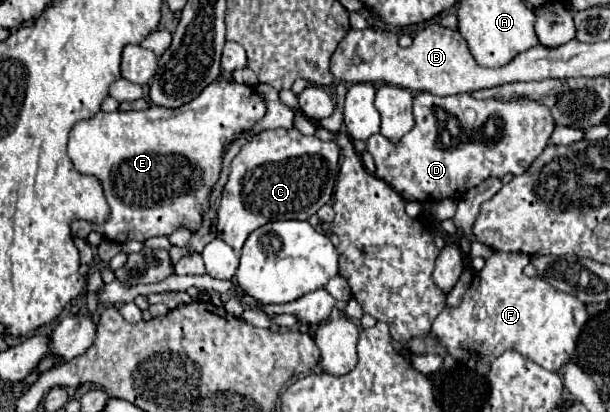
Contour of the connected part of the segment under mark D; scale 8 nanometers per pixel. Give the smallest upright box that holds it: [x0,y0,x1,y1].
[367,92,555,200]

